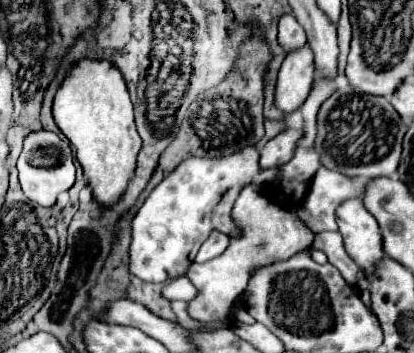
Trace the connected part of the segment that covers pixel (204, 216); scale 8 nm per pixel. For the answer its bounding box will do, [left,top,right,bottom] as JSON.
[129,147,259,283]

